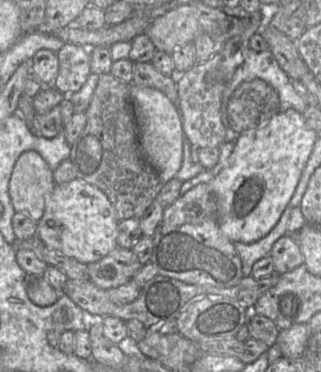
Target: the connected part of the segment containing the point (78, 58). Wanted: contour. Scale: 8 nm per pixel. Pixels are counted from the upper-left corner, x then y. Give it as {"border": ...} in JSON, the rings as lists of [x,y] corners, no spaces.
{"border":[[[65,43],[56,54],[59,71],[52,85],[63,95],[79,91],[91,73],[89,49]]]}

